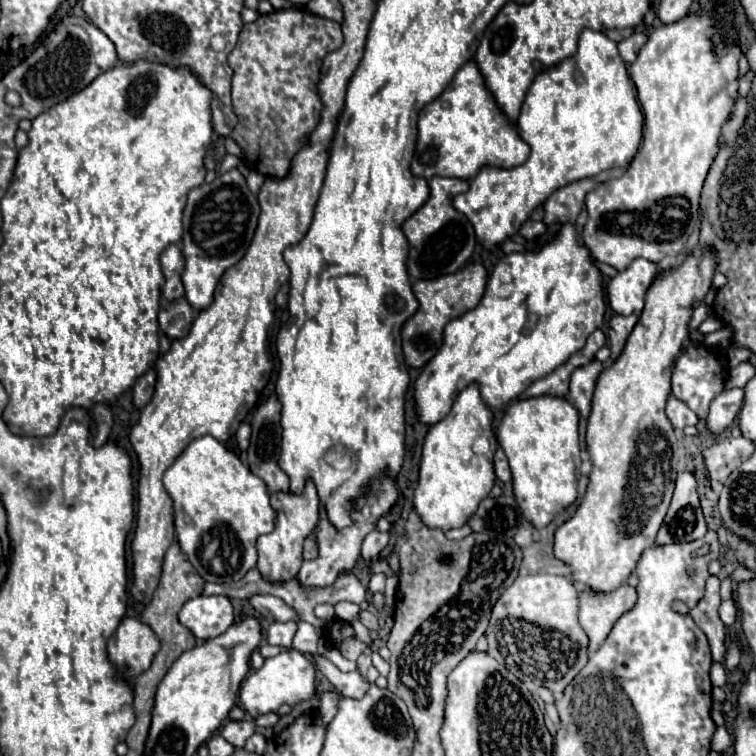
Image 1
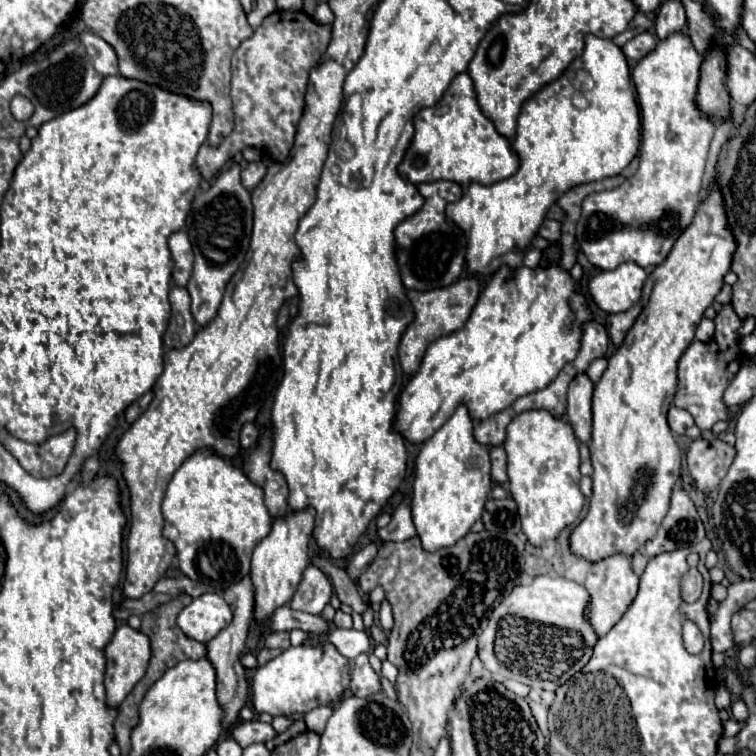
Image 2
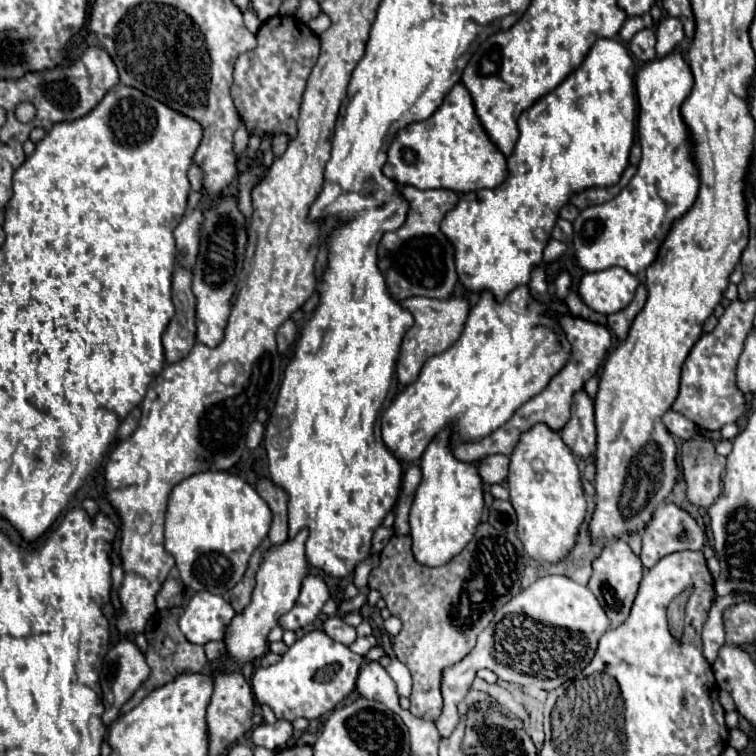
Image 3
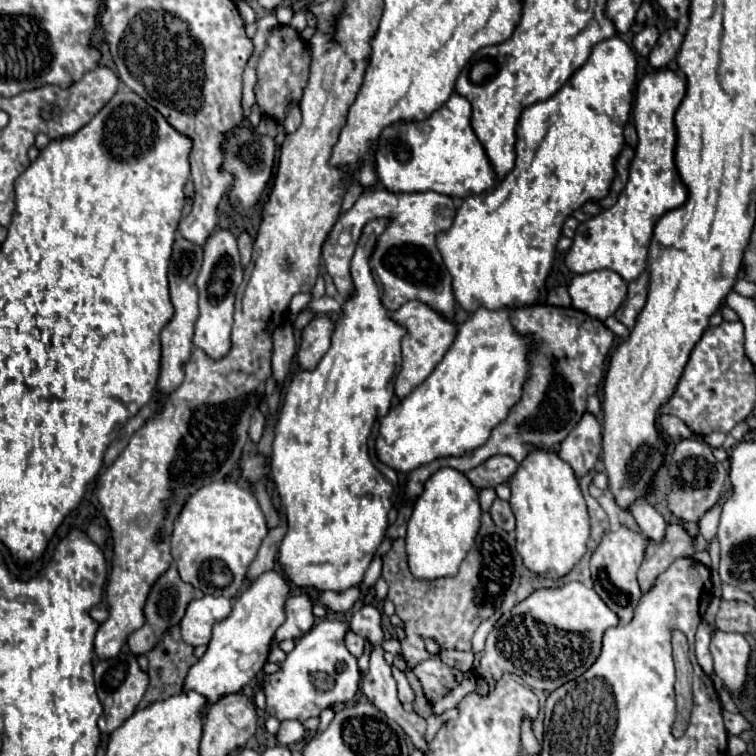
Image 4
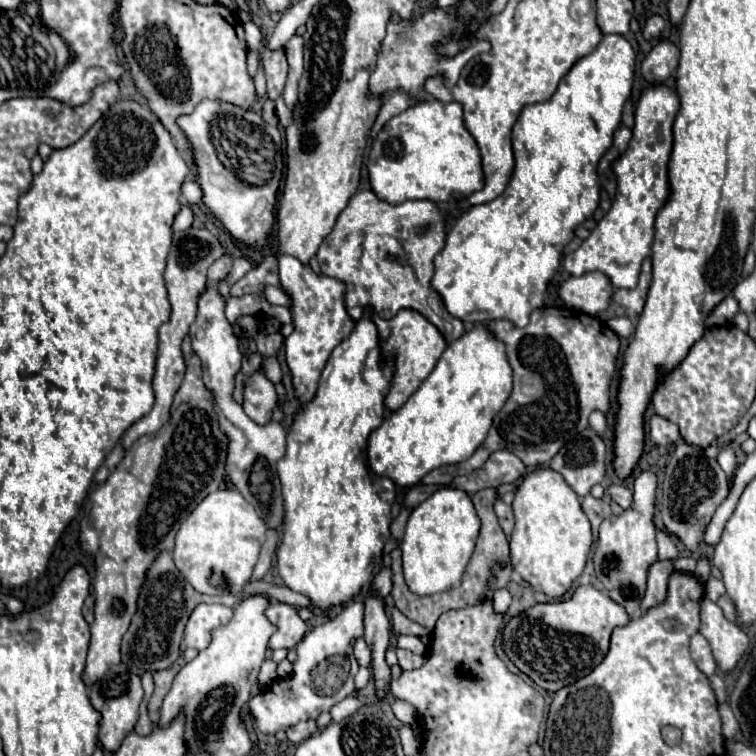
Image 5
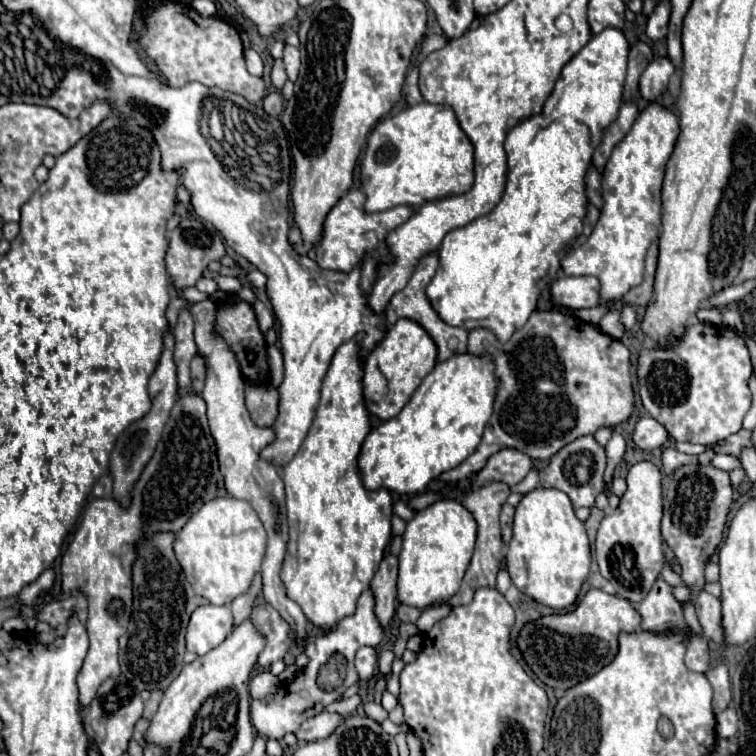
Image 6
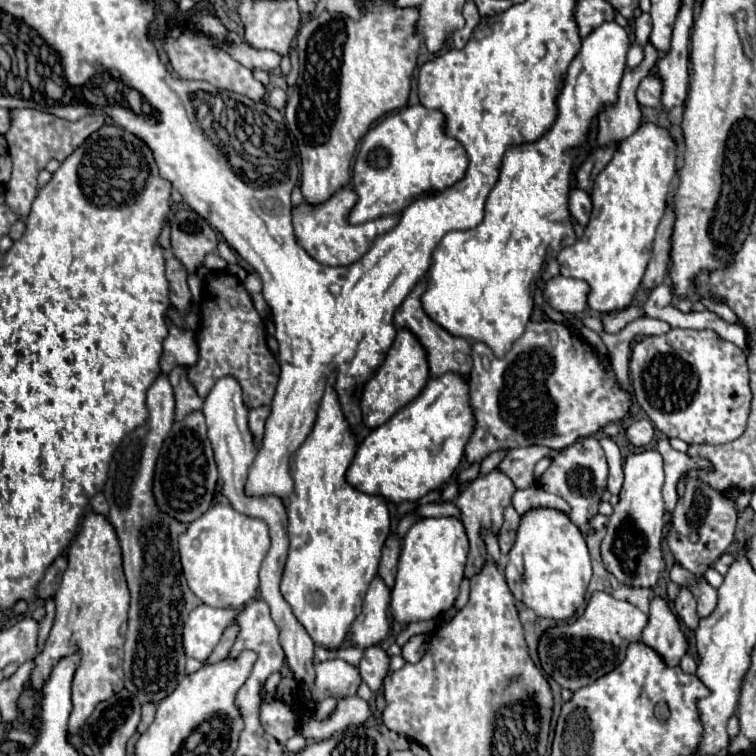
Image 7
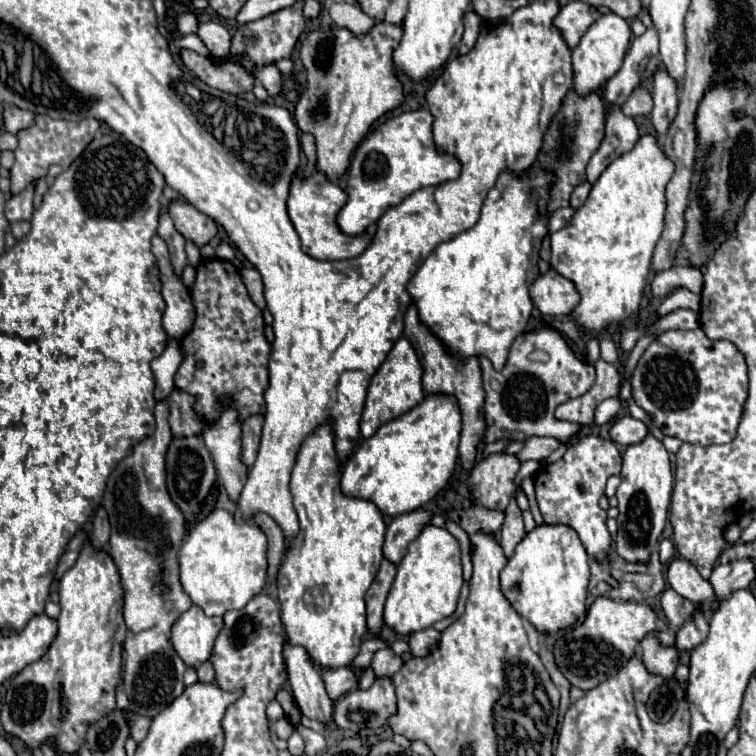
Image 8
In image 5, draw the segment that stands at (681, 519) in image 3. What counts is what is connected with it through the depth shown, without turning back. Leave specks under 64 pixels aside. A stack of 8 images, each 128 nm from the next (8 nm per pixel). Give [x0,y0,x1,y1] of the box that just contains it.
[642,560,674,612]

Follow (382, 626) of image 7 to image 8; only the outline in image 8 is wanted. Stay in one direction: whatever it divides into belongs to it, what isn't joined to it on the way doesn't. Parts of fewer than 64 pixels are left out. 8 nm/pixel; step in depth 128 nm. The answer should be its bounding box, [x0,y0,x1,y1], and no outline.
[366,560,396,634]

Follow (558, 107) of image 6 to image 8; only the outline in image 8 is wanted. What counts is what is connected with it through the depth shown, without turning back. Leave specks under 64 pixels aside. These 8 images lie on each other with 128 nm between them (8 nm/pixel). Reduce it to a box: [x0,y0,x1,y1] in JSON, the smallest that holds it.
[406,12,632,370]

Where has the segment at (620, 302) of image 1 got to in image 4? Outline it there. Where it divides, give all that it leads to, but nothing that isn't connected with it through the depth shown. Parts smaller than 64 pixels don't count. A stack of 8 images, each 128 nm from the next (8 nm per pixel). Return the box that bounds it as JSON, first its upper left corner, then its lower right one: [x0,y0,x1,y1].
[568,270,626,320]

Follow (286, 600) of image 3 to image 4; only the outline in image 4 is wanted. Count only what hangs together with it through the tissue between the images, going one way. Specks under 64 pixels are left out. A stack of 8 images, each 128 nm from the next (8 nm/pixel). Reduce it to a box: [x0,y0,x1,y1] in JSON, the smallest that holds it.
[182,570,290,716]

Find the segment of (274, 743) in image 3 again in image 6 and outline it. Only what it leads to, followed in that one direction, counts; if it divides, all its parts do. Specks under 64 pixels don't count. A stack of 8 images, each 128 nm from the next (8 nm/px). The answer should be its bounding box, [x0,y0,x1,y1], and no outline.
[296,712,342,742]

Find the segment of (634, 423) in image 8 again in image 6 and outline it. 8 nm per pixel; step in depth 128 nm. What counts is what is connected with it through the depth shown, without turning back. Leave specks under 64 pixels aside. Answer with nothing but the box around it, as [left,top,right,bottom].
[632,416,668,450]

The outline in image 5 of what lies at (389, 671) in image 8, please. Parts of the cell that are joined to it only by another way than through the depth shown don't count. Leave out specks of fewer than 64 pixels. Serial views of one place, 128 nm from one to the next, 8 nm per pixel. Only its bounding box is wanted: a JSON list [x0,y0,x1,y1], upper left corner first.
[354,638,370,666]

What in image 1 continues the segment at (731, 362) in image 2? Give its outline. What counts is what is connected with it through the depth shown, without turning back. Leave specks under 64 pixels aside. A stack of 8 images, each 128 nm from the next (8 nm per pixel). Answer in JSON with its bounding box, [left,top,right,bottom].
[672,316,728,420]

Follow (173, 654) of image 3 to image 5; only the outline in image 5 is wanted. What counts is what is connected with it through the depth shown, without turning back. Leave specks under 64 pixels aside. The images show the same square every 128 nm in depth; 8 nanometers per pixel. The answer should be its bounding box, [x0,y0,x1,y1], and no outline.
[148,658,184,722]

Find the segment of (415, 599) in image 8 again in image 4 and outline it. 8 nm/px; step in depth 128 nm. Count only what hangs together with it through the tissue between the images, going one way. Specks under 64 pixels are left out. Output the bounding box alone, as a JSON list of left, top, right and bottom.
[406,468,480,582]

